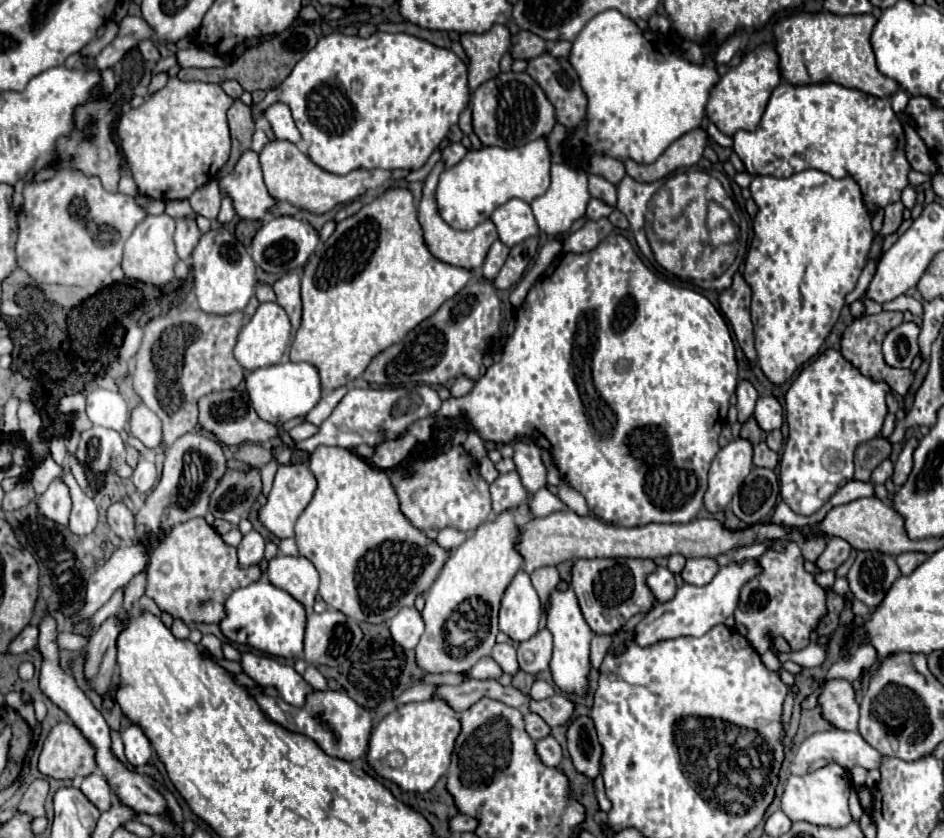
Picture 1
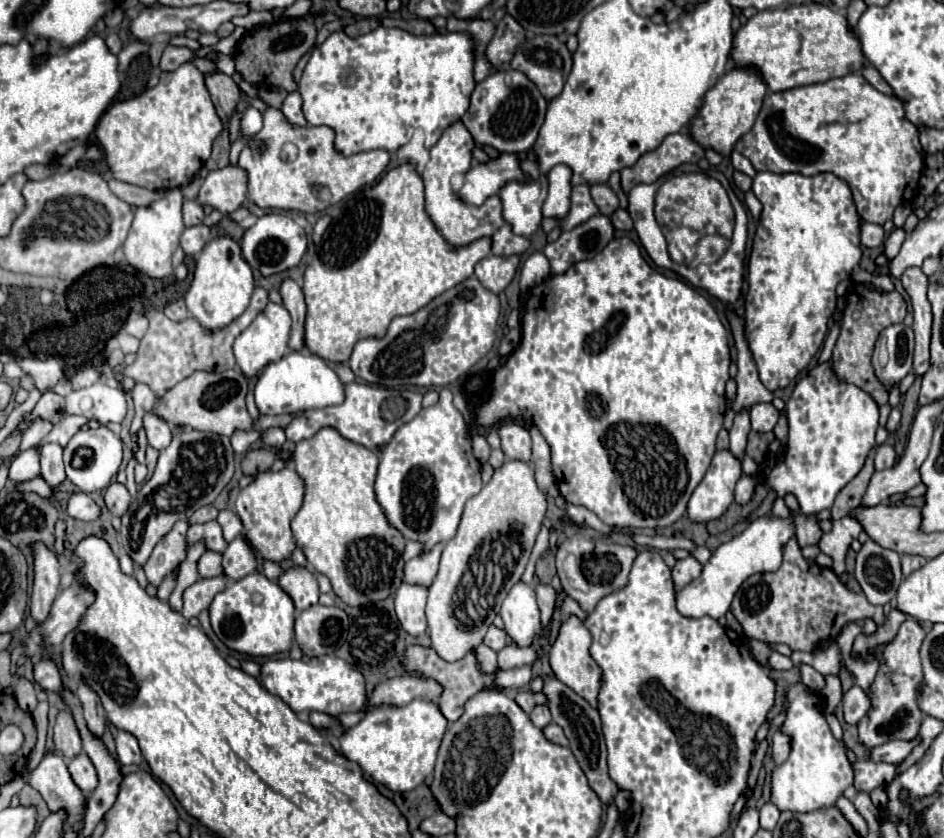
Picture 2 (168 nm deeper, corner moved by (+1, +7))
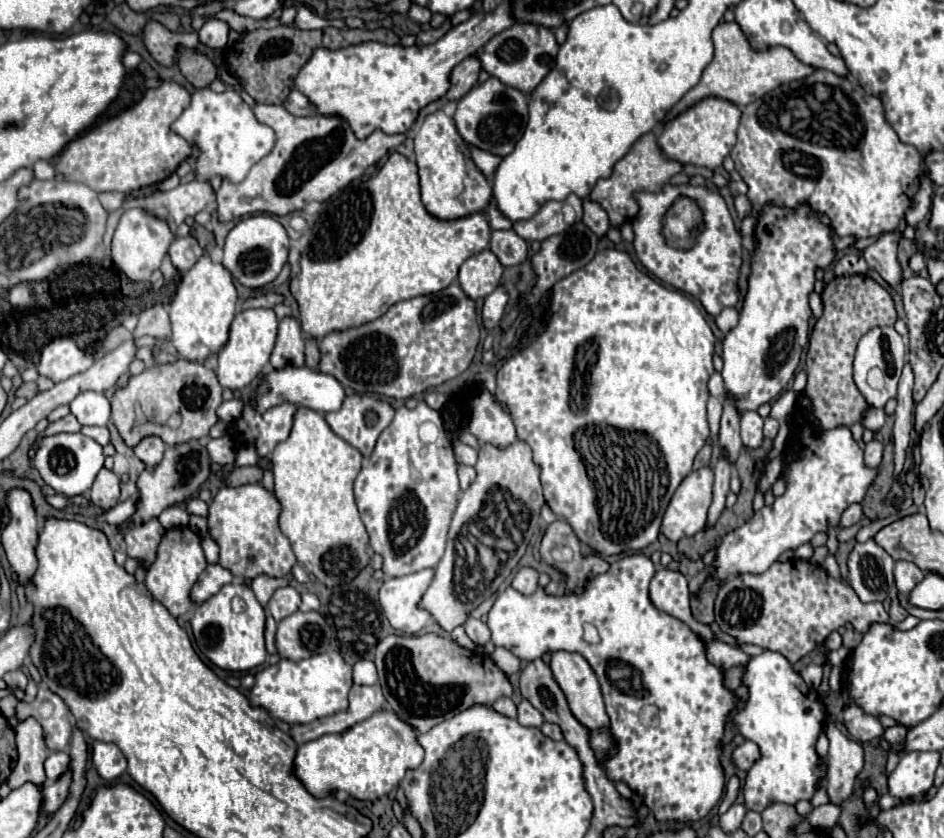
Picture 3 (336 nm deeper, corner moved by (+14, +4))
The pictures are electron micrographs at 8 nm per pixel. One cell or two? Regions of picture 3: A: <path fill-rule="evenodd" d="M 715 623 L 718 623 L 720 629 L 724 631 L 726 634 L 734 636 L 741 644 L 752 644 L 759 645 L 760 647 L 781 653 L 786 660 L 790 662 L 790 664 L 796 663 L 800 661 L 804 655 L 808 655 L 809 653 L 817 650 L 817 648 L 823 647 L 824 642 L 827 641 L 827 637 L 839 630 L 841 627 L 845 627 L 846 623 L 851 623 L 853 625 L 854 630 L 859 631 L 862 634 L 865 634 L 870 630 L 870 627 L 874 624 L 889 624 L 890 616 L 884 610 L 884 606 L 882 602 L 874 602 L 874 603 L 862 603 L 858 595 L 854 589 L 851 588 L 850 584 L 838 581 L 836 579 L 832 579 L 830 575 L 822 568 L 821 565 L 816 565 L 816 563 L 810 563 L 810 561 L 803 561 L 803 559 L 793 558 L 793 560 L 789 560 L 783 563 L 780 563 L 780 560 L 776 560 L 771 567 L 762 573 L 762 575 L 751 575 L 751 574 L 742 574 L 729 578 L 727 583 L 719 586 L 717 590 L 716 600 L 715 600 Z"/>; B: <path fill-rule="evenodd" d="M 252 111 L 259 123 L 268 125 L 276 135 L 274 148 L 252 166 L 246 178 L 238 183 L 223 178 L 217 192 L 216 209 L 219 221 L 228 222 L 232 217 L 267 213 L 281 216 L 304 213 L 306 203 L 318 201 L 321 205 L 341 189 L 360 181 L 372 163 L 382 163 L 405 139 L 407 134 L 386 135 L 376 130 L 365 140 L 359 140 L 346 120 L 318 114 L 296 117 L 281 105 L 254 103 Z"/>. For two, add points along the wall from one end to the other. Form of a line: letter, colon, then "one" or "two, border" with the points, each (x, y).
A: one
B: one

